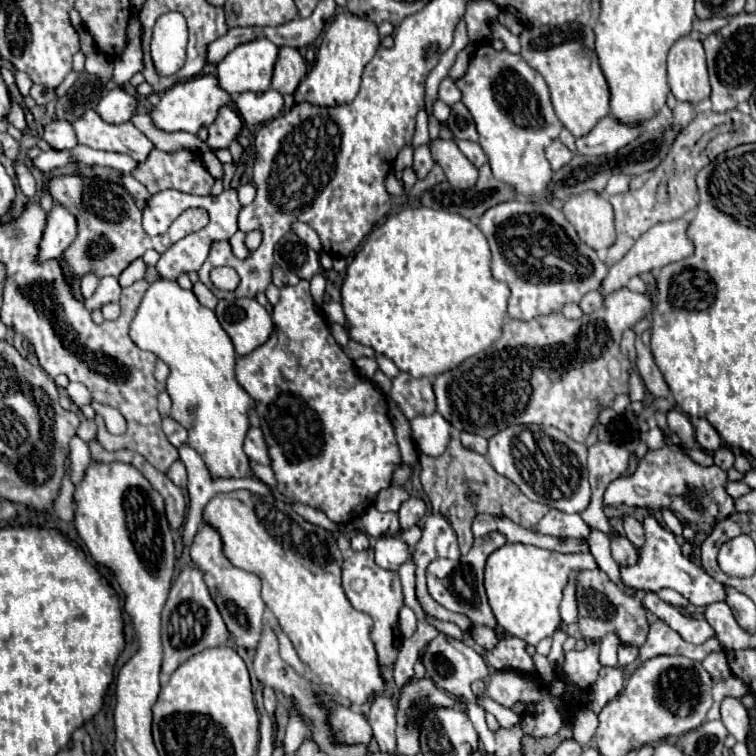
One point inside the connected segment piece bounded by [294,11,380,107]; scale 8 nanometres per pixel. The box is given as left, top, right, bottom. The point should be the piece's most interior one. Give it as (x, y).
(349, 42)

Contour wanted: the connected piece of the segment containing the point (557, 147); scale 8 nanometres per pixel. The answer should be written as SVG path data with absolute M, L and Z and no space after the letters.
M556 139L556 141L546 149L546 157L548 157L552 169L558 171L560 167L564 167L564 165L570 161L570 149Z

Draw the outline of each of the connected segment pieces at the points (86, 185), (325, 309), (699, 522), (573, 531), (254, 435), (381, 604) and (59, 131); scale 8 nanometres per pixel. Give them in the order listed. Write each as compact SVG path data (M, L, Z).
M50 173L48 179L44 179L44 185L52 201L66 207L78 221L78 237L64 251L64 261L68 263L74 279L82 279L88 273L94 273L98 279L106 275L118 277L134 259L142 257L144 251L154 249L158 253L164 253L182 237L208 225L208 213L204 209L188 209L170 225L164 235L150 237L142 227L142 211L136 207L132 195L120 183L104 181L100 177Z
M325 302L322 305L322 313L329 322L340 323L346 327L346 317L344 317L344 311L342 311L342 305L339 302Z
M664 435L666 447L648 451L636 471L628 477L618 477L612 481L604 493L606 505L628 505L628 507L646 507L650 511L672 509L678 521L690 527L696 533L712 533L716 521L722 521L736 511L734 499L726 493L728 475L718 465L704 467L694 463L680 445L674 445L668 435Z
M550 509L548 515L544 515L538 525L538 533L546 535L558 535L558 537L582 537L586 539L590 535L590 527L582 521L580 515L568 515L558 509Z
M252 427L246 435L246 441L244 441L244 451L246 455L260 463L260 465L270 465L270 457L268 457L268 447L264 445L264 433L256 427Z
M358 551L346 557L344 561L344 571L342 571L342 585L346 591L348 601L352 603L354 609L366 611L374 619L374 629L372 629L372 641L378 651L378 661L380 665L392 665L398 657L400 645L402 645L402 633L398 627L398 611L404 605L404 595L402 595L402 585L400 577L396 571L380 569L374 563L374 551Z
M52 121L50 125L44 127L42 139L52 147L52 149L72 149L76 145L76 133L68 121Z

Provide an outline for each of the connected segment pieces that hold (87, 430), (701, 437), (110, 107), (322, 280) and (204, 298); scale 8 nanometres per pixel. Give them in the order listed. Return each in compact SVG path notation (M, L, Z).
M84 419L82 423L80 423L80 427L78 427L78 431L76 431L86 443L90 441L90 439L94 439L96 437L96 423L94 421L90 421L90 419Z
M692 417L692 425L696 429L696 441L700 443L702 449L706 451L716 451L722 445L720 435L716 433L716 429L702 417Z
M116 87L112 91L108 91L98 107L96 107L96 113L106 121L106 123L126 123L132 119L132 115L136 113L138 109L138 97L132 97L128 95L124 89Z
M317 273L310 281L310 293L316 305L322 305L327 279L322 273Z
M200 281L198 283L194 283L194 295L196 295L196 299L204 305L204 307L208 307L208 309L214 309L216 307L216 303L218 303L218 299L214 297L214 293L208 289L208 287L204 287Z

